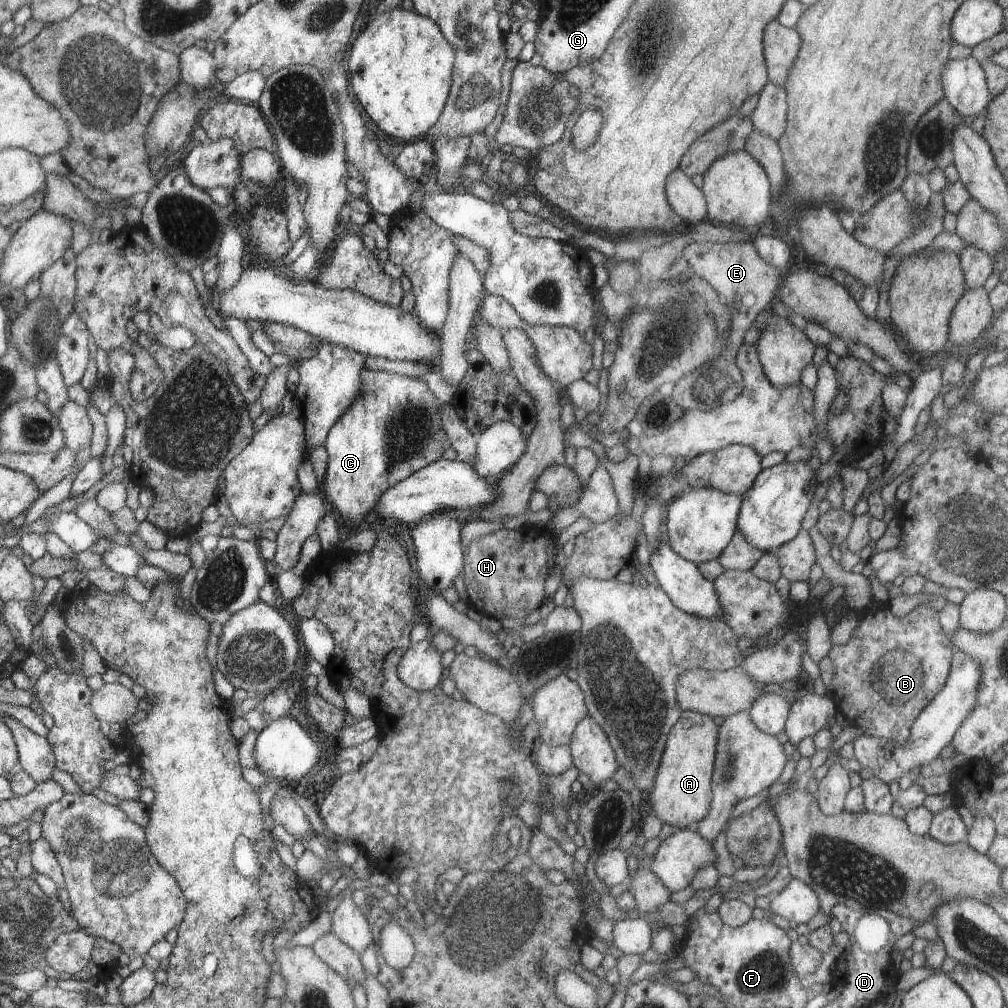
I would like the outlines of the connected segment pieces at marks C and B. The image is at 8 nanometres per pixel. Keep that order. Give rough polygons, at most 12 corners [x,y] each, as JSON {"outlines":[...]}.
{"outlines":[[[363,366],[321,486],[357,524],[450,446],[424,379]],[[872,608],[828,693],[850,727],[904,744],[946,684],[939,612]]]}

